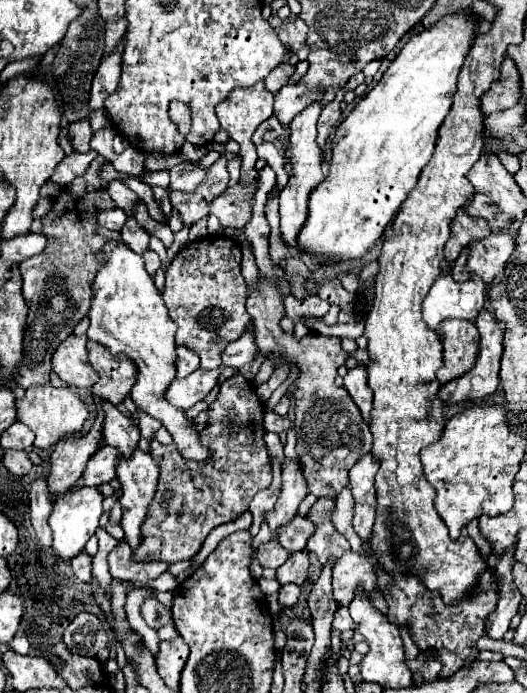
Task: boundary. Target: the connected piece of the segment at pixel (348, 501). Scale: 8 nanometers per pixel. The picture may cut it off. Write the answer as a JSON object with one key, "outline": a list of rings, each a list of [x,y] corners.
{"outline":[[[346,487],[338,497],[336,497],[336,505],[334,505],[334,511],[330,513],[330,519],[336,527],[338,533],[342,533],[350,547],[358,553],[362,553],[362,541],[358,539],[358,535],[354,535],[354,529],[352,529],[352,515],[354,515],[354,503],[352,503],[352,493],[350,489]]]}

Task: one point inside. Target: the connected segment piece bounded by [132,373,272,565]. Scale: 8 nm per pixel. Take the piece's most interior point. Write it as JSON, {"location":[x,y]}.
{"location":[192,497]}

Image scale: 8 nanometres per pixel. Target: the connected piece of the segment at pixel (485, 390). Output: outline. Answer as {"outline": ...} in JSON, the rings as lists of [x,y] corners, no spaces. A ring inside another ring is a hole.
{"outline":[[[482,309],[478,313],[478,319],[476,319],[476,327],[480,331],[480,351],[478,351],[478,357],[476,357],[476,363],[472,367],[472,371],[468,371],[466,375],[458,377],[458,379],[452,379],[450,383],[442,385],[438,397],[446,403],[458,403],[458,401],[474,401],[474,399],[484,399],[488,395],[492,395],[500,383],[500,377],[498,377],[498,371],[500,371],[500,357],[502,357],[502,323],[498,323],[494,319],[494,315],[488,311],[488,309]]]}

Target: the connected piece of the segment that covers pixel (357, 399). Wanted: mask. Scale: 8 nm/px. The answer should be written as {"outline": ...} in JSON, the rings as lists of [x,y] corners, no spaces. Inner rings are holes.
{"outline":[[[356,363],[354,369],[350,369],[344,375],[344,387],[348,389],[350,397],[354,399],[354,403],[358,405],[364,421],[370,421],[370,407],[372,407],[372,391],[366,383],[366,369],[362,367],[362,363]]]}

